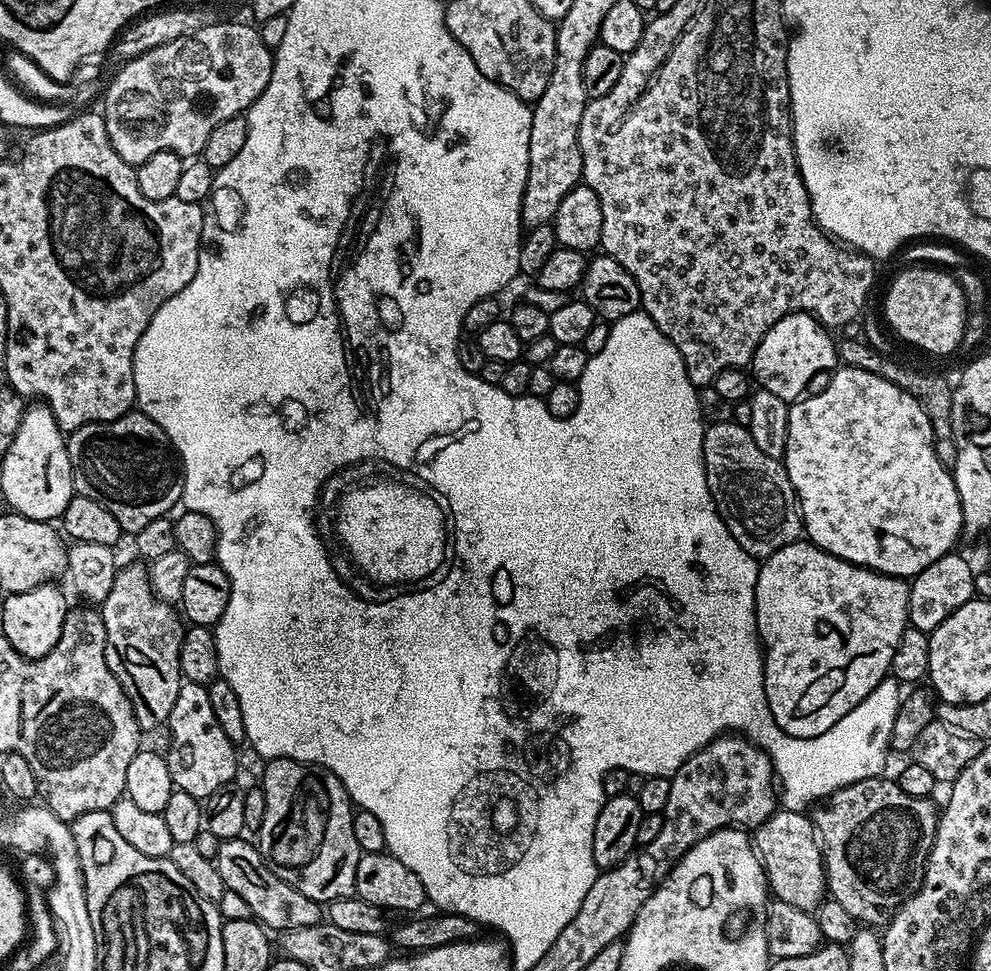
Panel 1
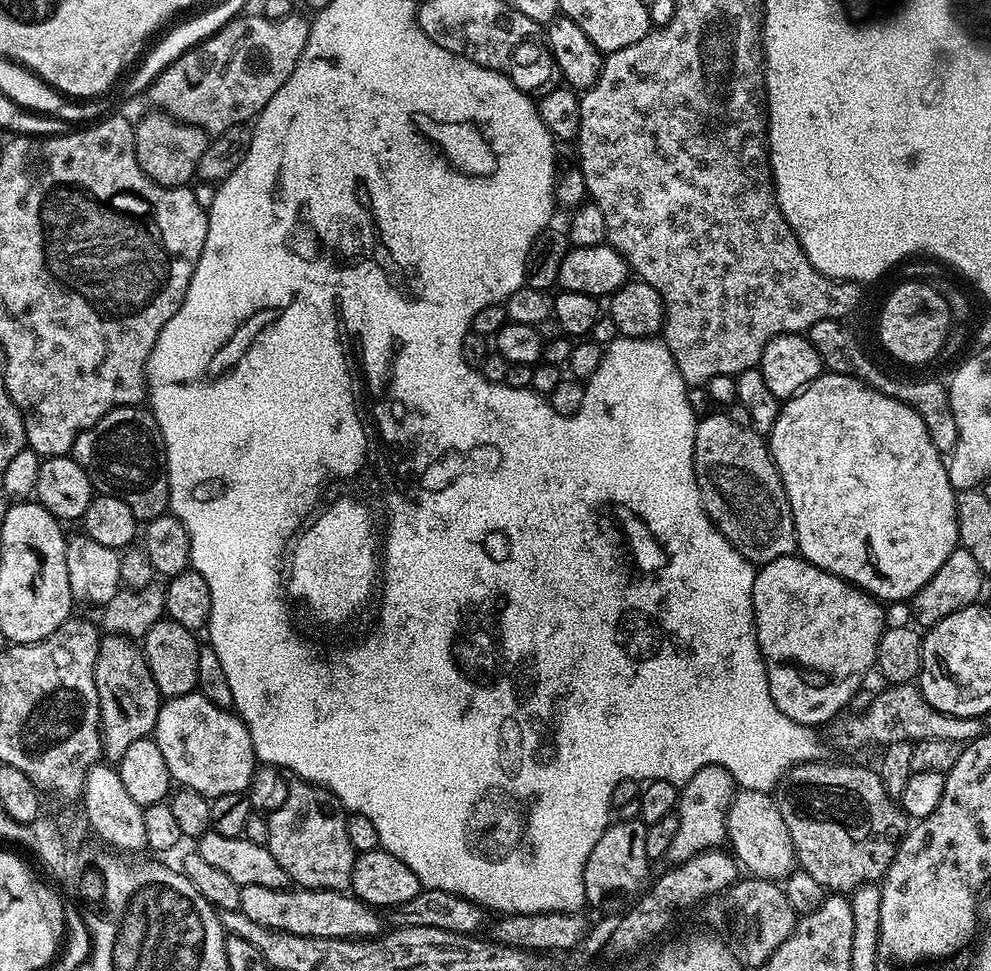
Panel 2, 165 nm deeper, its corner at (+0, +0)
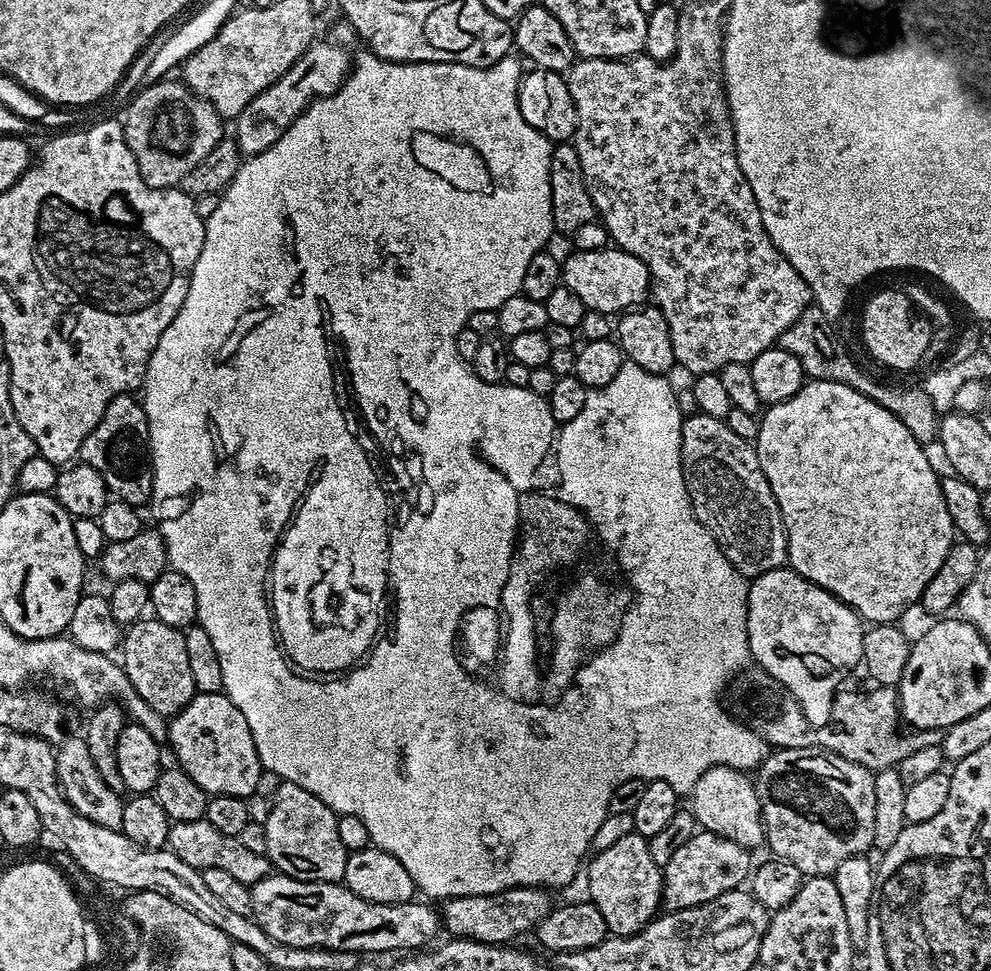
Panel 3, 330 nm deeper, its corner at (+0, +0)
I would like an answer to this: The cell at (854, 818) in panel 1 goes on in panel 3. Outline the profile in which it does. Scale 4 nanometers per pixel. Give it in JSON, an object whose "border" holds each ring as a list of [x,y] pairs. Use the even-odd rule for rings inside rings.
{"border":[[[788,747],[781,748],[784,756],[777,756],[774,750],[769,751],[768,756],[760,767],[755,769],[754,783],[756,793],[760,799],[760,809],[762,810],[762,818],[764,819],[764,838],[767,847],[772,847],[771,855],[778,860],[785,860],[794,866],[798,866],[798,870],[804,873],[805,877],[810,876],[831,876],[835,872],[838,865],[846,862],[846,858],[851,856],[862,856],[867,853],[874,845],[874,773],[872,769],[850,762],[846,758],[837,756],[831,751],[813,752],[806,750],[803,755],[804,760],[800,760],[800,756],[796,756],[796,760],[788,760]]]}

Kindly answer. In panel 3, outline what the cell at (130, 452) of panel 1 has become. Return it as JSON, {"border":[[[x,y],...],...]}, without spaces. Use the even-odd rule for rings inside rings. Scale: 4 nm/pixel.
{"border":[[[132,394],[113,398],[98,426],[86,434],[79,459],[102,474],[113,497],[127,504],[147,505],[152,498],[152,449],[148,447],[148,419],[143,403]]]}

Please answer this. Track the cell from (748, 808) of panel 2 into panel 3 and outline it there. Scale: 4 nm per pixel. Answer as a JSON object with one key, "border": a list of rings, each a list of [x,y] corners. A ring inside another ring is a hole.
{"border":[[[714,766],[710,770],[706,770],[706,774],[702,774],[702,778],[698,778],[698,782],[690,793],[690,799],[692,799],[690,811],[696,817],[696,823],[703,831],[718,834],[730,842],[738,842],[738,846],[749,850],[765,847],[764,819],[760,809],[760,799],[756,793],[753,777],[747,771],[726,766]]]}

